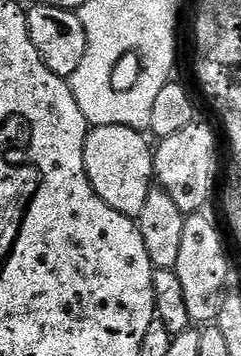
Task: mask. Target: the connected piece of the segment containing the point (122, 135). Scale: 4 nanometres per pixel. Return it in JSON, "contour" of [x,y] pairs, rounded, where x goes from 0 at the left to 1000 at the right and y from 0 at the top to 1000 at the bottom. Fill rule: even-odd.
{"contour":[[[402,354],[361,368],[353,393],[353,483],[369,494],[369,517],[485,596],[502,596],[527,612],[573,615],[589,579],[635,528],[643,494],[643,438],[631,402],[610,402],[606,374],[556,365],[531,354]]]}

